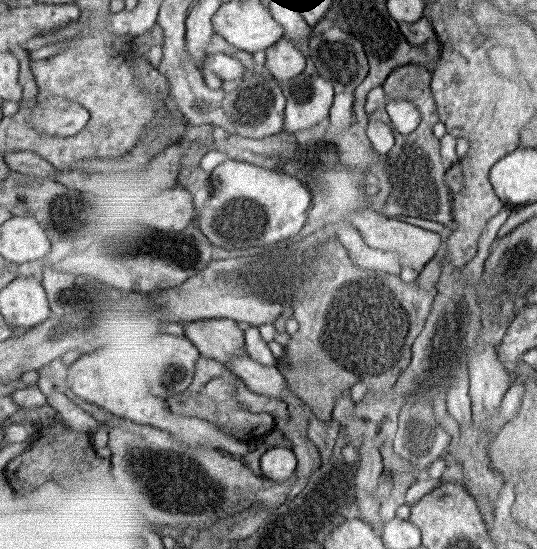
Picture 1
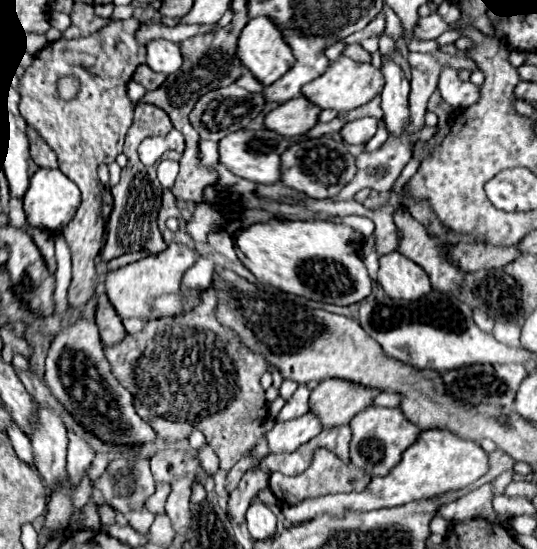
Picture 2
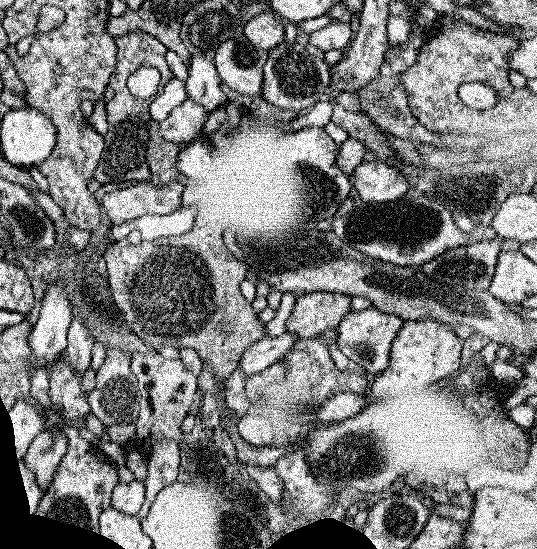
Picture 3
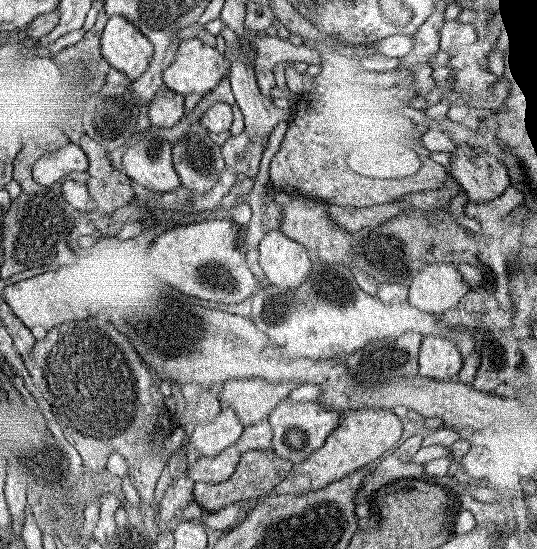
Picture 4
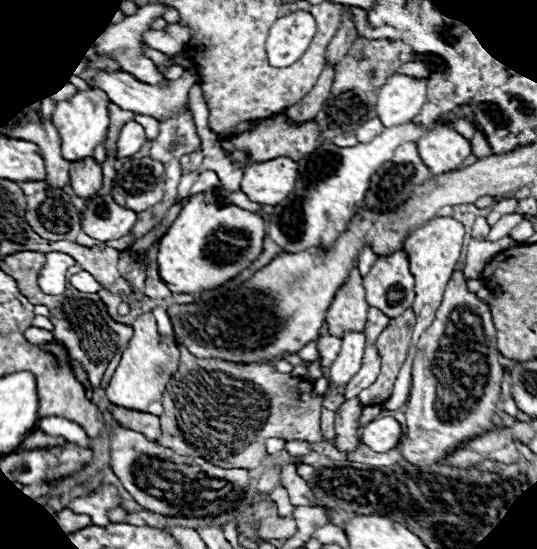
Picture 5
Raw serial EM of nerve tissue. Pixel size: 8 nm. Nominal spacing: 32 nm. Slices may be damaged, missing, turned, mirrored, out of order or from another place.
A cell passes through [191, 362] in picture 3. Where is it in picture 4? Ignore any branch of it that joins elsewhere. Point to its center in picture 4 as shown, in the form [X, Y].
[133, 498]

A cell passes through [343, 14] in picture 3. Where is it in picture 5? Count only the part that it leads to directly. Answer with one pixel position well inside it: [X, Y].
[120, 116]

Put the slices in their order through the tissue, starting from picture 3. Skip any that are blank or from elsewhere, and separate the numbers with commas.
3, 1, 2, 5, 4

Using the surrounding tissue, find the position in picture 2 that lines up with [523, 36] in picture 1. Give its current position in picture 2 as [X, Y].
[49, 60]

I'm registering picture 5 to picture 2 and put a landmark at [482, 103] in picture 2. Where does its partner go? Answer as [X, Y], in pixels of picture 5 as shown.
[201, 23]

